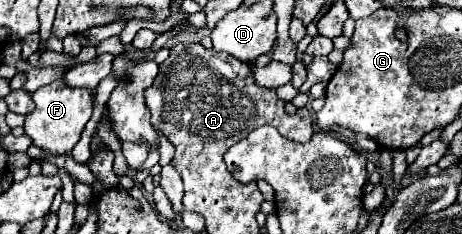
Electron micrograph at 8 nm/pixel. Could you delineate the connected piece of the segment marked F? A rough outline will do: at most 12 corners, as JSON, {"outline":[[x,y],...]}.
{"outline":[[57,79],[33,93],[25,135],[71,153],[93,113],[91,91]]}

